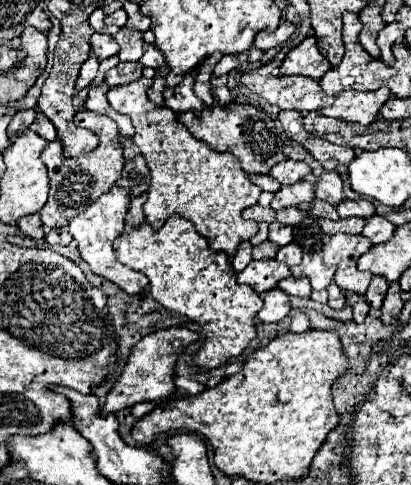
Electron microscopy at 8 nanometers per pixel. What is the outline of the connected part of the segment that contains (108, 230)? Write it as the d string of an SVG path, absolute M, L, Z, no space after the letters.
M114 186L106 194L102 194L96 202L92 202L84 212L80 212L76 218L72 218L68 226L70 226L70 234L78 242L80 256L88 262L88 266L94 274L104 276L106 280L114 282L116 286L120 286L128 294L140 294L146 290L148 278L144 274L120 264L114 254L114 240L124 230L124 218L130 208L130 200L132 200L132 196L130 196L130 192L126 192L126 188Z

